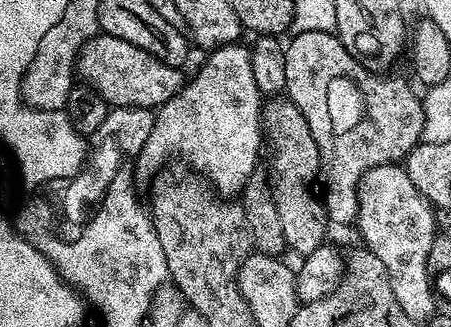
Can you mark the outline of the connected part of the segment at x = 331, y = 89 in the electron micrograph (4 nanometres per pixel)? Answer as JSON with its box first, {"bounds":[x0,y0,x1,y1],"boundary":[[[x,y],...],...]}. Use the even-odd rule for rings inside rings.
{"bounds":[284,31,424,226],"boundary":[[[306,31],[304,33],[294,33],[291,36],[291,41],[285,42],[285,55],[284,55],[284,68],[285,68],[285,80],[286,80],[286,88],[284,90],[285,96],[288,100],[293,103],[302,112],[304,115],[304,119],[308,119],[308,131],[312,131],[312,139],[316,139],[316,147],[320,151],[320,163],[322,164],[320,170],[320,177],[321,180],[324,182],[326,180],[326,193],[324,189],[324,204],[326,206],[326,220],[329,222],[331,226],[334,225],[350,225],[353,226],[358,219],[358,185],[362,182],[362,177],[368,172],[372,171],[374,167],[380,167],[381,165],[392,165],[395,163],[402,163],[405,162],[406,157],[416,148],[422,140],[421,131],[424,128],[424,111],[422,110],[422,97],[419,96],[417,93],[414,94],[412,90],[410,90],[410,85],[408,82],[405,81],[402,77],[386,77],[390,75],[383,75],[381,72],[378,71],[371,71],[366,68],[365,65],[362,64],[361,61],[358,61],[356,58],[353,57],[351,53],[344,47],[344,43],[340,43],[340,39],[335,35],[333,32],[324,32],[324,31]]]}

